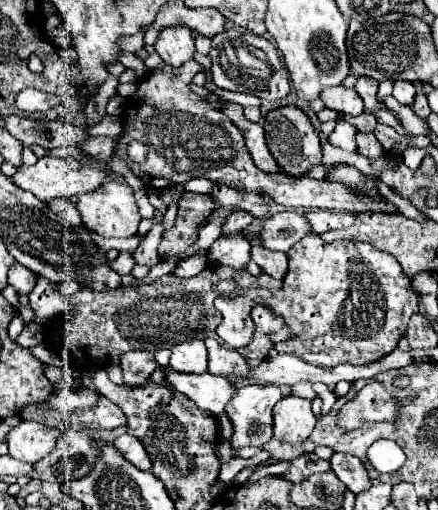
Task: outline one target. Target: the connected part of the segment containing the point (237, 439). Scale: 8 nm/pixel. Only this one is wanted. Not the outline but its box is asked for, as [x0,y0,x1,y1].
[225,385,281,449]

